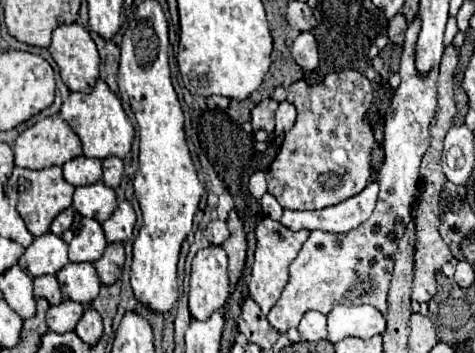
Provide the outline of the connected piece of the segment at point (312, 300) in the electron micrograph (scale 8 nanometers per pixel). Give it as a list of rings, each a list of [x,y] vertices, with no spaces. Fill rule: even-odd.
[[[416,16],[406,30],[402,46],[404,52],[398,70],[402,82],[394,92],[390,108],[386,112],[386,128],[382,142],[386,158],[378,174],[380,184],[378,204],[368,222],[346,234],[328,234],[320,230],[310,232],[308,240],[304,242],[298,256],[290,264],[290,280],[280,300],[266,316],[268,322],[278,332],[288,332],[290,328],[296,328],[308,310],[328,314],[336,304],[344,306],[370,304],[378,308],[382,314],[386,314],[386,294],[392,278],[396,244],[400,236],[404,236],[404,230],[412,220],[410,204],[418,190],[420,160],[428,150],[428,126],[436,110],[438,66],[430,68],[430,72],[426,74],[420,74],[416,70],[418,34],[420,34],[420,16]]]

